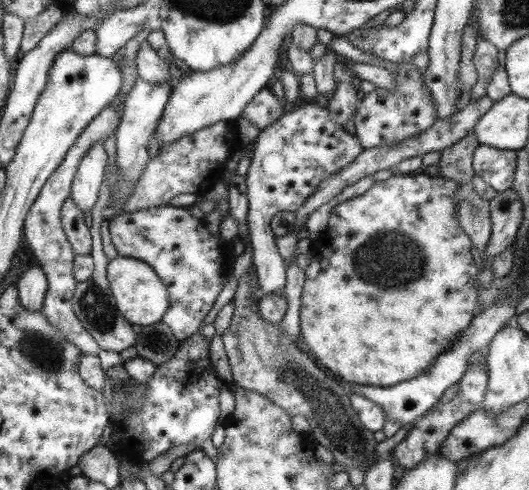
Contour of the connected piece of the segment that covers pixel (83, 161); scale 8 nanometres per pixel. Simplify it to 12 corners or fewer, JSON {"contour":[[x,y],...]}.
{"contour":[[96,142],[76,166],[69,197],[83,216],[102,182],[106,152]]}

